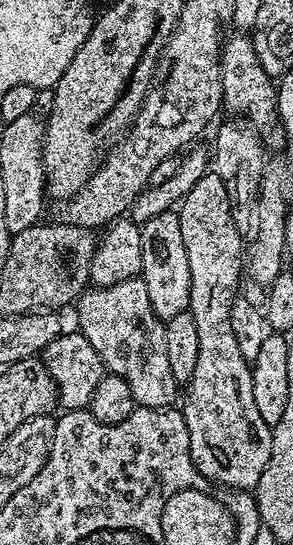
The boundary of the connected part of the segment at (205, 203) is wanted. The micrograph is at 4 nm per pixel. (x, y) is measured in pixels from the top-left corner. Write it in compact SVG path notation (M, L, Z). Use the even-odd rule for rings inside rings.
M206 173L199 183L195 183L193 190L181 198L178 219L190 264L190 303L187 312L195 319L195 328L199 330L199 360L195 363L195 375L191 375L187 382L186 389L189 390L183 393L183 412L191 439L191 459L198 471L214 486L253 491L259 483L259 475L263 475L263 467L267 467L267 459L271 459L273 430L263 415L259 415L259 407L255 407L255 394L251 392L251 362L243 359L239 343L235 340L235 331L231 327L231 311L233 301L239 295L237 284L241 281L241 273L243 277L243 234L232 217L227 187L217 173Z

